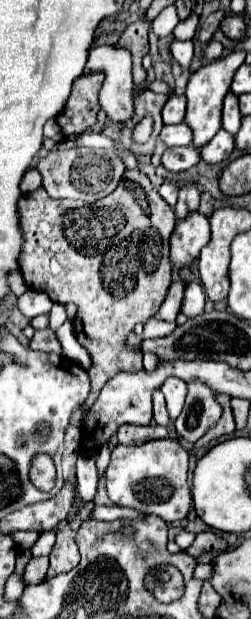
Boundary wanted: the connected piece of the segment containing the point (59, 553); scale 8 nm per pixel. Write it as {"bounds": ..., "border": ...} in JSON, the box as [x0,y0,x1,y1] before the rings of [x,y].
{"bounds":[47,501,94,579],"border":[[[90,501],[87,505],[83,505],[81,513],[73,521],[69,521],[69,523],[63,521],[59,525],[57,541],[55,541],[55,547],[53,547],[51,555],[49,555],[47,579],[57,575],[57,573],[71,571],[73,567],[79,565],[79,549],[77,549],[77,543],[75,543],[75,535],[77,535],[77,529],[81,527],[81,523],[90,518],[94,507],[94,503]]]}

